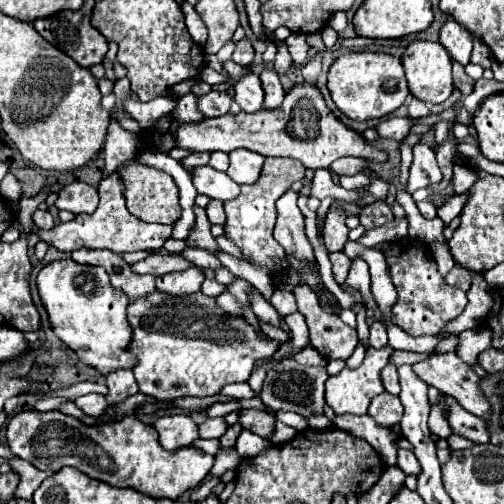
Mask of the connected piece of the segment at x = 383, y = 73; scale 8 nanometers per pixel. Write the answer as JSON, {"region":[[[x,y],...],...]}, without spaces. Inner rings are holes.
{"region":[[[342,53],[328,71],[328,91],[336,107],[350,119],[366,121],[384,117],[404,105],[408,97],[408,85],[404,79],[402,61],[390,53]]]}

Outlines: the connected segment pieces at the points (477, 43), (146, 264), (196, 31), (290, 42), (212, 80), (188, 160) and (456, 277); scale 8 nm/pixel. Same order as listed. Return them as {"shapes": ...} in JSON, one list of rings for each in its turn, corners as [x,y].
{"shapes":[[[[474,37],[474,49],[472,49],[472,57],[470,57],[470,63],[476,63],[484,69],[490,69],[494,59],[492,59],[492,51],[488,49],[488,45],[484,45],[478,37]]],[[[152,255],[152,257],[132,265],[132,269],[140,275],[144,275],[144,273],[166,275],[166,273],[174,273],[174,271],[182,271],[182,269],[190,269],[190,267],[192,267],[192,263],[188,259],[184,259],[182,255]]],[[[184,1],[184,3],[182,3],[182,11],[184,11],[184,15],[186,15],[186,27],[188,27],[192,39],[194,39],[198,45],[204,45],[204,43],[206,43],[206,25],[202,23],[202,19],[200,19],[200,15],[196,13],[194,5],[190,5],[188,1]]],[[[292,33],[292,35],[286,39],[286,45],[288,45],[288,51],[290,51],[290,57],[292,57],[294,67],[300,67],[302,61],[308,59],[306,35],[304,35],[304,33]]],[[[205,66],[200,74],[200,80],[205,81],[207,84],[213,86],[215,84],[224,83],[230,79],[227,73],[218,73],[209,66]]],[[[192,153],[184,159],[180,159],[180,165],[184,169],[190,169],[190,167],[198,167],[198,165],[206,165],[208,163],[208,153]]],[[[452,267],[450,273],[446,275],[446,283],[452,285],[452,287],[458,287],[462,291],[468,291],[470,289],[470,273],[468,273],[468,269]]]]}

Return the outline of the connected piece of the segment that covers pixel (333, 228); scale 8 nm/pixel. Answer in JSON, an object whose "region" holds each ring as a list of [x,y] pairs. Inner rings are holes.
{"region":[[[334,199],[330,209],[328,209],[328,215],[326,215],[326,223],[324,223],[324,231],[322,231],[322,239],[324,239],[324,245],[326,249],[332,253],[332,251],[342,251],[344,243],[348,241],[348,227],[346,227],[346,219],[348,215],[360,215],[364,209],[364,205],[360,203],[348,203],[348,201],[340,201],[340,199]]]}

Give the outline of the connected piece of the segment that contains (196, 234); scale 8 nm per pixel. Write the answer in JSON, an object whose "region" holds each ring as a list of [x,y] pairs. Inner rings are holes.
{"region":[[[194,205],[194,215],[196,215],[196,229],[188,237],[190,247],[202,247],[208,251],[218,251],[216,239],[210,233],[210,221],[206,217],[206,211],[198,205]]]}

